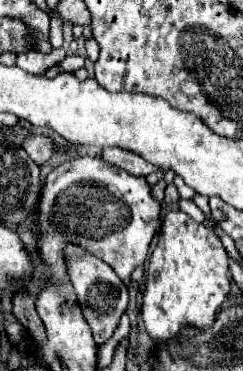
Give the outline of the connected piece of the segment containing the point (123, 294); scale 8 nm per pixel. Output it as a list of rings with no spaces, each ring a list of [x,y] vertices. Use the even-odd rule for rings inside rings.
[[[66,244],[64,252],[66,252],[66,258],[68,258],[68,274],[70,274],[70,280],[72,280],[74,288],[76,288],[78,304],[82,308],[82,316],[84,316],[86,324],[92,330],[94,342],[102,346],[114,336],[114,330],[118,328],[120,316],[126,312],[128,290],[126,290],[122,280],[114,274],[114,270],[108,264],[104,264],[102,260],[90,256],[80,246]]]

